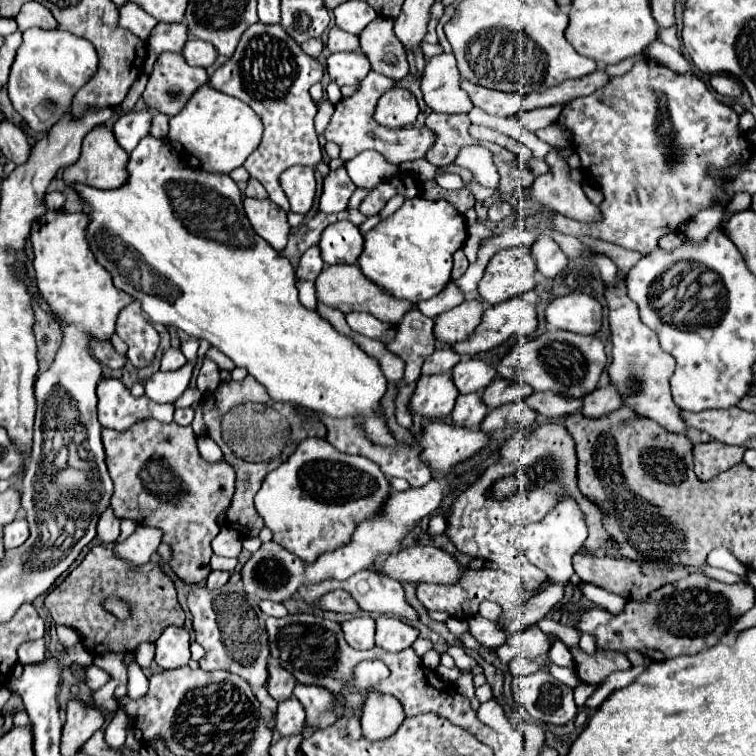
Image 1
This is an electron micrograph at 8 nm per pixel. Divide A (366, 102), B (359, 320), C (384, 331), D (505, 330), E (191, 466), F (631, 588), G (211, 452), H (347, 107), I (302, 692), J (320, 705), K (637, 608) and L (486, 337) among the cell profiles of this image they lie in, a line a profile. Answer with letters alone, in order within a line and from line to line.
A H
B C
D L
E
F
G
I J
K

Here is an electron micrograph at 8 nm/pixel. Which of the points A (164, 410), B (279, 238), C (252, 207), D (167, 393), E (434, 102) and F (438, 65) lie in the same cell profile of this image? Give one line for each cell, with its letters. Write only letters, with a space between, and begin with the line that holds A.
A
B C
D
E F

